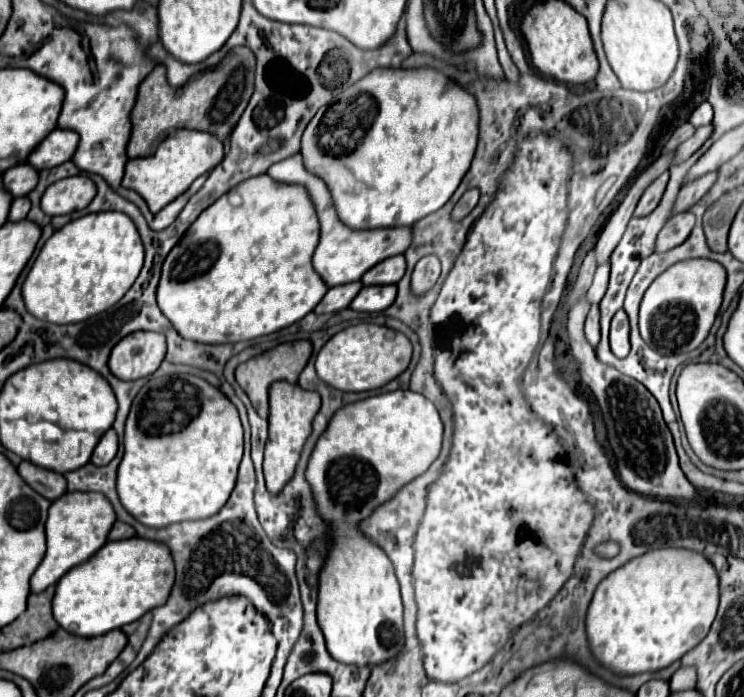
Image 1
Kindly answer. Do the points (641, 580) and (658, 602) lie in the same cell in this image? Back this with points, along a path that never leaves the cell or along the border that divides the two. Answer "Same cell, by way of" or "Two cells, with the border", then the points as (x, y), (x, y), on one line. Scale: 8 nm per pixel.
Same cell, by way of (653, 580)

